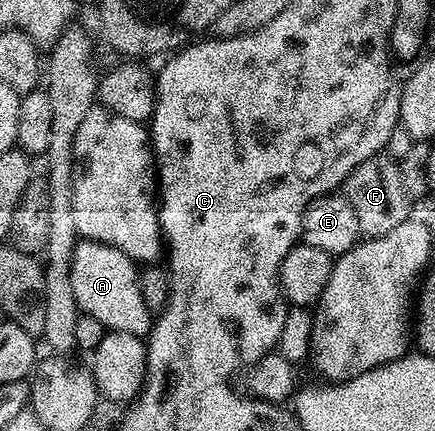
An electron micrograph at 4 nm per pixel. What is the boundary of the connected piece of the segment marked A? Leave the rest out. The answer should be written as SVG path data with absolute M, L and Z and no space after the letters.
M80 240L73 252L71 279L73 296L77 296L77 304L82 313L93 316L93 320L101 320L108 331L150 335L153 315L149 308L145 308L145 300L141 300L139 270L136 263L117 248L105 243Z

